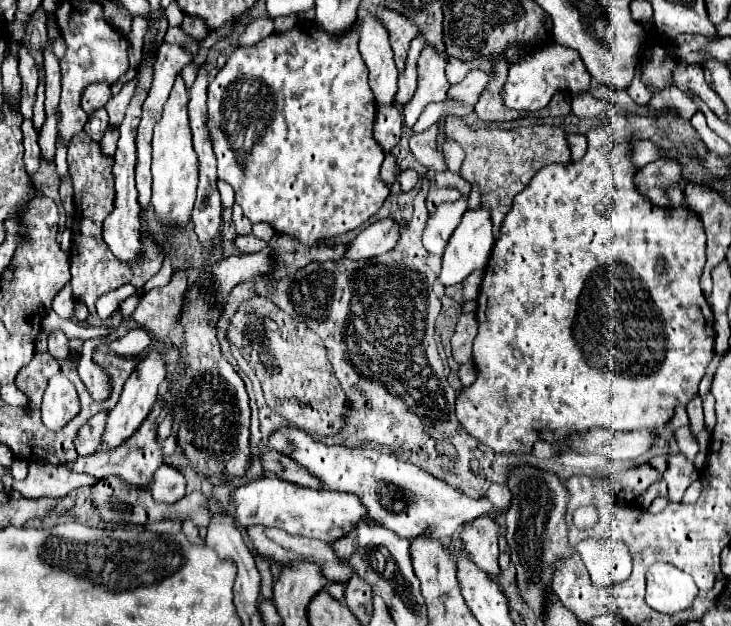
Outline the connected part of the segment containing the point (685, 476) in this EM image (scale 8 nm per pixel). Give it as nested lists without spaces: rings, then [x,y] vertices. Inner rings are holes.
[[[668,454],[668,468],[664,472],[664,480],[668,482],[668,500],[680,502],[686,488],[698,480],[696,466],[686,460],[682,454]]]

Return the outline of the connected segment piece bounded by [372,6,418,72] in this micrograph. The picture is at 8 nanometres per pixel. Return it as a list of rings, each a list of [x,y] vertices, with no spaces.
[[[384,6],[372,8],[372,12],[374,12],[378,18],[382,18],[384,26],[388,28],[396,66],[398,66],[400,72],[404,72],[404,68],[406,68],[406,58],[408,58],[408,50],[410,50],[410,42],[412,42],[412,38],[418,34],[418,26],[414,24],[412,18],[396,12],[396,10],[384,8]]]

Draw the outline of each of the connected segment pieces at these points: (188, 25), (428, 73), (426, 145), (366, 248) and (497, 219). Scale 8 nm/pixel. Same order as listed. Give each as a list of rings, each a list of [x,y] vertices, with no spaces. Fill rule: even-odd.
[[[184,16],[182,28],[190,36],[194,36],[196,40],[204,40],[210,34],[210,28],[206,26],[206,20],[204,18],[198,18],[198,16]]]
[[[426,46],[418,58],[418,88],[416,94],[404,104],[404,124],[412,128],[424,108],[432,102],[444,102],[450,82],[446,78],[446,56],[438,54],[434,46]]]
[[[434,124],[422,134],[412,134],[410,152],[422,166],[434,168],[436,172],[444,172],[448,170],[448,166],[444,162],[444,156],[440,156],[440,152],[436,150],[436,134],[438,134],[438,124]]]
[[[380,220],[362,230],[348,246],[346,258],[350,260],[370,260],[380,254],[386,254],[396,246],[400,236],[400,226],[394,220]]]
[[[460,116],[446,118],[446,138],[454,138],[466,152],[466,158],[460,168],[460,176],[470,184],[478,182],[482,190],[482,204],[492,210],[494,234],[498,236],[502,220],[512,208],[514,196],[520,194],[534,174],[546,164],[568,164],[572,158],[566,134],[556,126],[528,126],[516,130],[498,130],[498,128],[480,128],[472,130]]]

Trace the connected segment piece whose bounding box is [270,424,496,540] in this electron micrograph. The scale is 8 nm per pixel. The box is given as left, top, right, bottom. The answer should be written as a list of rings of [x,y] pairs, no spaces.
[[[280,426],[270,434],[270,446],[274,450],[278,450],[280,454],[292,458],[294,462],[298,462],[300,466],[304,466],[312,476],[316,476],[328,490],[338,490],[338,492],[350,492],[356,494],[362,502],[362,506],[368,510],[368,514],[372,518],[376,518],[378,524],[386,526],[388,530],[394,530],[396,534],[400,534],[402,538],[418,538],[418,536],[432,536],[432,538],[444,538],[444,536],[452,536],[458,532],[458,528],[478,516],[484,514],[492,514],[496,518],[496,510],[492,508],[492,504],[486,498],[468,498],[466,494],[462,494],[460,490],[454,490],[452,486],[448,486],[446,482],[438,480],[436,476],[432,476],[430,472],[398,460],[392,454],[384,454],[380,450],[366,450],[366,448],[346,448],[346,446],[326,446],[320,440],[314,440],[308,432],[296,428],[296,426]]]

